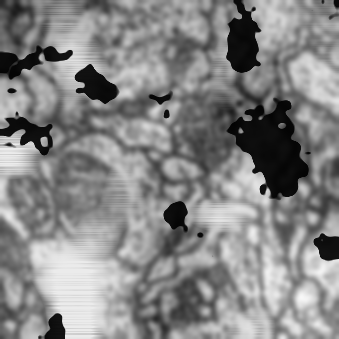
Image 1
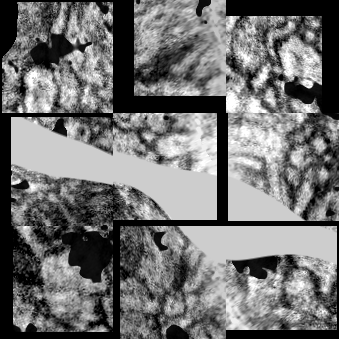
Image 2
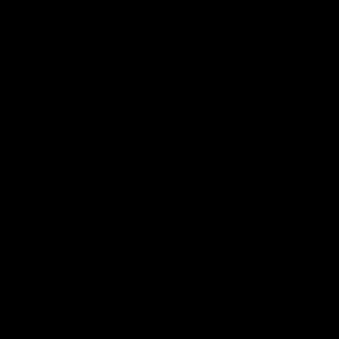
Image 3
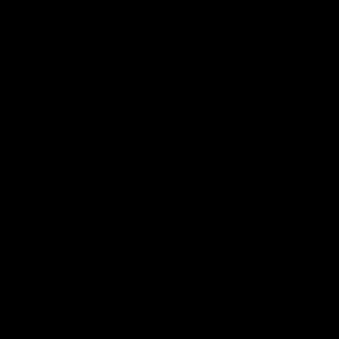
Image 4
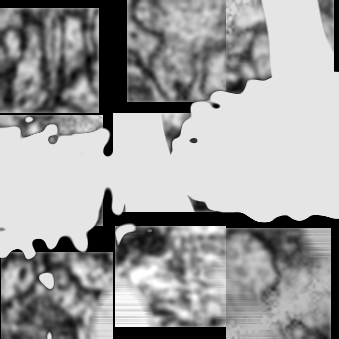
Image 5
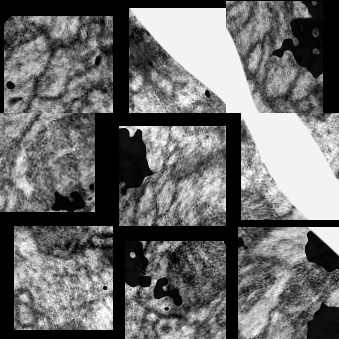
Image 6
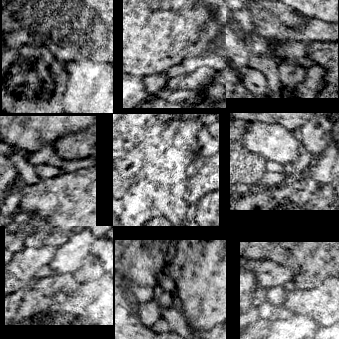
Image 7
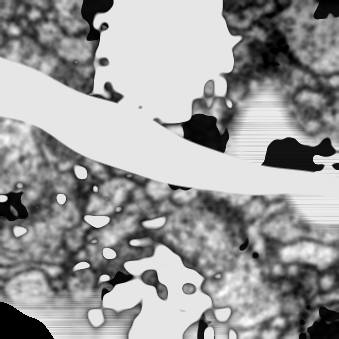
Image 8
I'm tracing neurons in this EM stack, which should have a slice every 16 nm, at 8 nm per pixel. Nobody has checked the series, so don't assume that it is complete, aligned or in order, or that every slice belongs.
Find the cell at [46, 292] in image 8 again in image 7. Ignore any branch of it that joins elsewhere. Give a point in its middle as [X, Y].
[277, 142]

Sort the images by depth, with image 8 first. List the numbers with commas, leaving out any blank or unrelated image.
8, 6, 5, 1, 2, 7

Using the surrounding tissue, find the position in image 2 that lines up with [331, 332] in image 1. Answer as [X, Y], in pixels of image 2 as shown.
[327, 314]

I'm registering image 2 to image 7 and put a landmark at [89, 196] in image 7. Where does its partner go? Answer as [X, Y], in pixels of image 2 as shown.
[272, 122]

